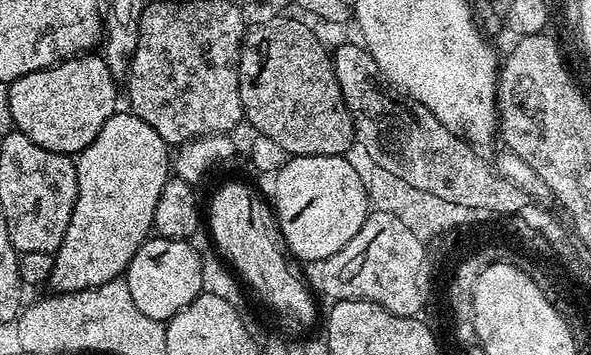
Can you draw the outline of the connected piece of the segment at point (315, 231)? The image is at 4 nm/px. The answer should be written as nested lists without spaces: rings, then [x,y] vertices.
[[[345,156],[290,157],[285,167],[273,174],[272,181],[272,208],[286,248],[299,262],[317,263],[336,255],[360,231],[368,216],[364,183]]]

